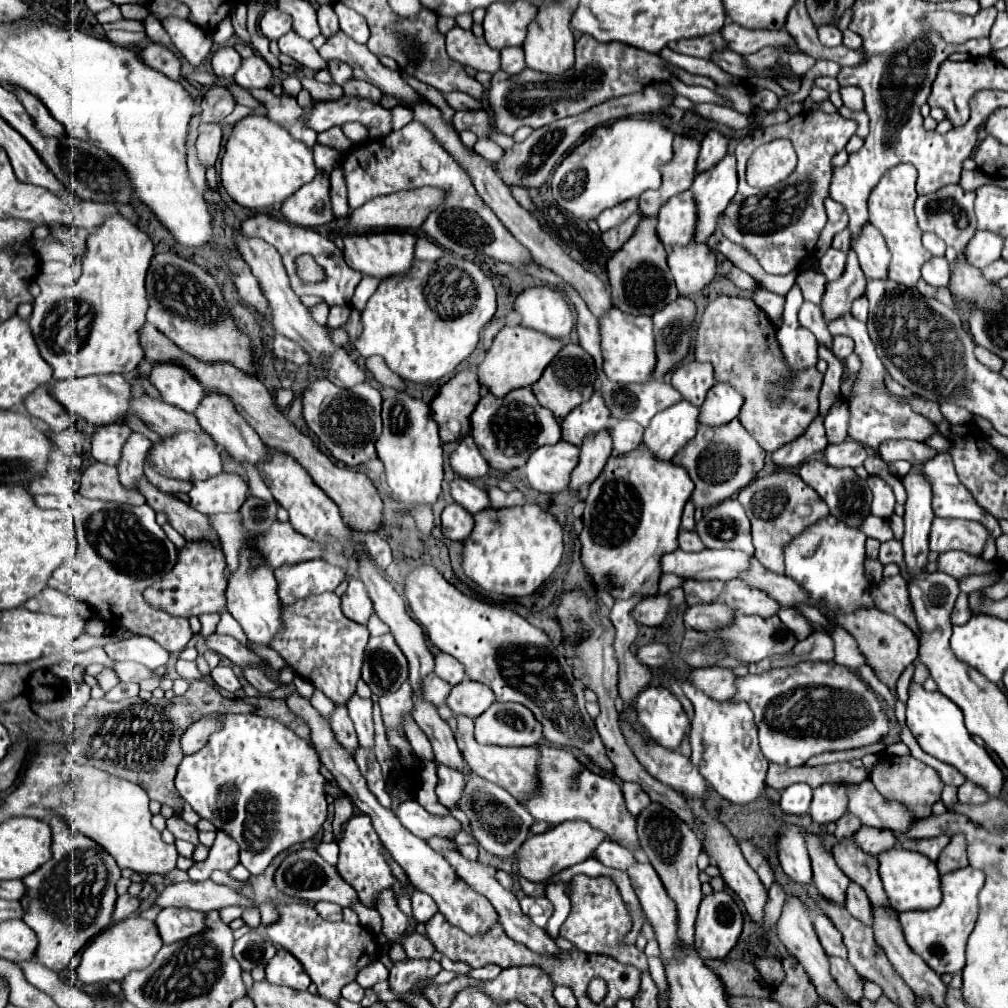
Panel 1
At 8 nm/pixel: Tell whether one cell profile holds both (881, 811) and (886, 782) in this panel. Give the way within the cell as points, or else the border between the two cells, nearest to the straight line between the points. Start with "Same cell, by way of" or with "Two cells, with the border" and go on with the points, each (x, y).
Two cells, with the border (868, 779), (875, 785), (877, 792), (888, 803), (903, 805), (914, 819)

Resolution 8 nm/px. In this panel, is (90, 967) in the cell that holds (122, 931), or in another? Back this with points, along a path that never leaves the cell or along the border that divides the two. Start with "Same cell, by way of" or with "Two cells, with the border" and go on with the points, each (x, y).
Same cell, by way of (100, 946)

